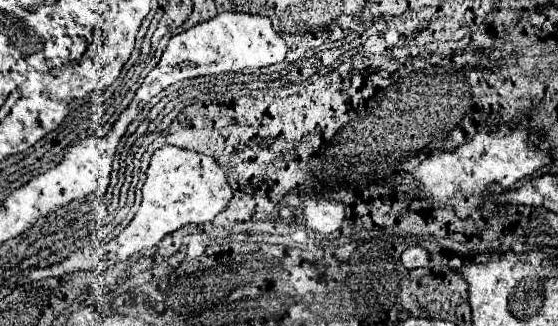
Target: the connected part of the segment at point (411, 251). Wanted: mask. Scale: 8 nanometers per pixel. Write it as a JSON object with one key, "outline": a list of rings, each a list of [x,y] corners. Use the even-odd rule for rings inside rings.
{"outline":[[[410,246],[402,254],[402,264],[406,268],[422,268],[428,264],[428,252],[422,246]]]}

